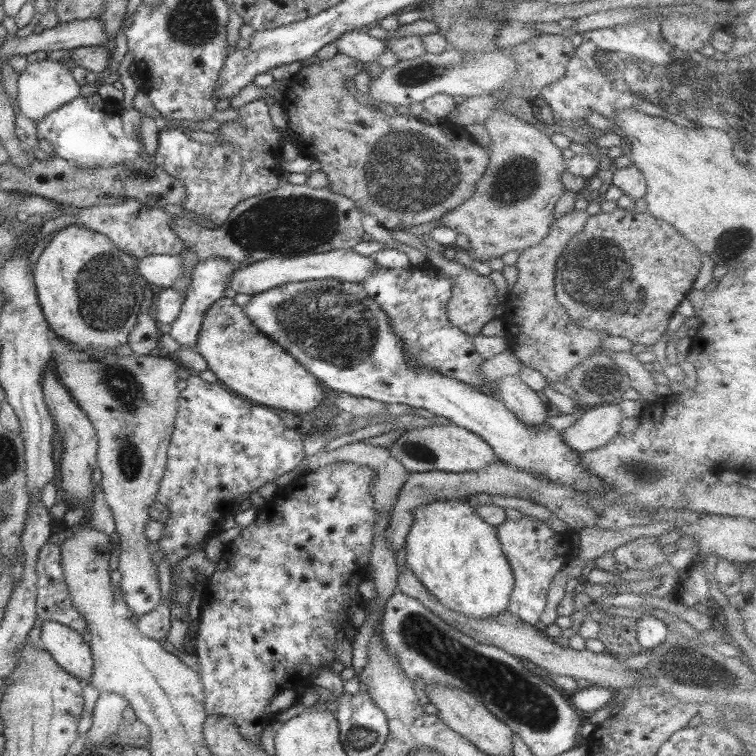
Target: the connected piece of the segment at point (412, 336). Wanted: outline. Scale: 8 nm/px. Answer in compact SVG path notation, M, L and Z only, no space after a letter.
M429 262L407 269L384 268L378 264L376 267L362 284L367 295L379 304L400 336L409 363L457 378L476 390L492 393L495 382L487 382L479 370L484 360L476 352L473 335L456 328L447 316L447 304L452 294L451 280Z

